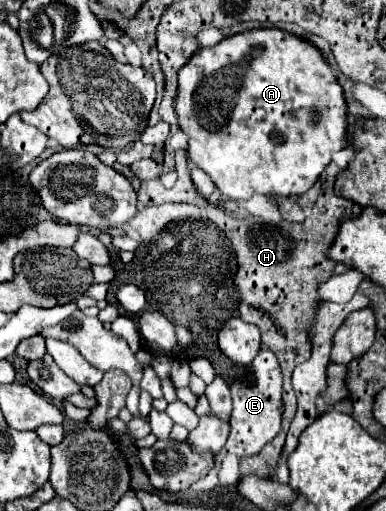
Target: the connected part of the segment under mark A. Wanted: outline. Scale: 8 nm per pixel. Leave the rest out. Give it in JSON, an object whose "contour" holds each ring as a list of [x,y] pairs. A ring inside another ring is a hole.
{"contour":[[[252,28],[240,34],[232,34],[226,40],[218,42],[210,48],[200,48],[196,54],[178,70],[178,96],[176,96],[176,114],[180,120],[182,132],[188,136],[188,158],[192,164],[196,164],[200,170],[204,170],[216,188],[220,190],[224,200],[250,200],[254,194],[266,194],[266,196],[298,196],[304,194],[314,186],[322,170],[330,164],[330,156],[336,150],[348,148],[352,144],[352,138],[346,130],[346,100],[344,90],[338,84],[338,76],[332,70],[332,66],[324,60],[322,52],[312,46],[308,40],[294,36],[290,32],[278,30],[278,28]]]}

